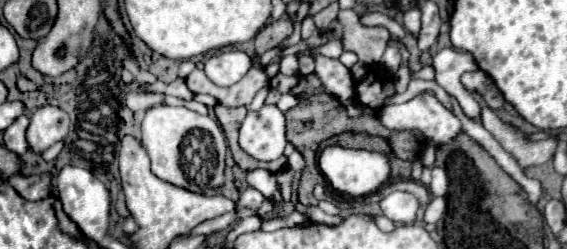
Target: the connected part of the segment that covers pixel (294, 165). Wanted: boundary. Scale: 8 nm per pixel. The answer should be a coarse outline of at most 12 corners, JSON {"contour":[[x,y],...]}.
{"contour":[[297,150],[288,158],[288,165],[299,181],[305,166],[304,158]]}

